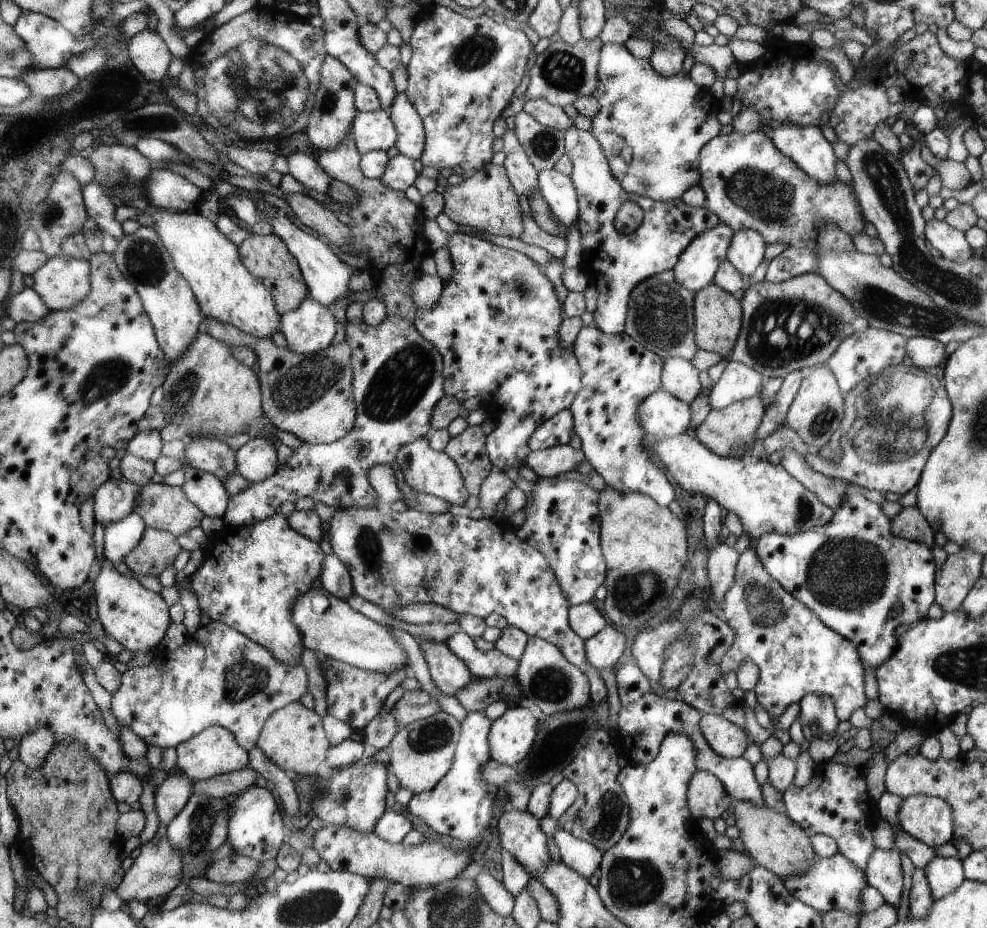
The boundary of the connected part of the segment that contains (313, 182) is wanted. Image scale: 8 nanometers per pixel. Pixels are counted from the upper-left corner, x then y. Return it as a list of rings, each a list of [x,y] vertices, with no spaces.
[[[294,151],[287,156],[289,174],[308,190],[316,190],[326,194],[333,178],[323,170],[316,157]]]

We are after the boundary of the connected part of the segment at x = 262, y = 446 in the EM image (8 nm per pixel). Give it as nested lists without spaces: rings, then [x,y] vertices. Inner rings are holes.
[[[268,439],[249,440],[234,450],[236,473],[250,483],[260,483],[272,477],[279,466],[276,446]]]

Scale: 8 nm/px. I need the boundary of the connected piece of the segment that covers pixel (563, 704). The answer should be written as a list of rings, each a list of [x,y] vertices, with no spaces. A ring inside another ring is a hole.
[[[538,636],[528,638],[515,678],[524,690],[525,703],[537,713],[552,716],[568,710],[584,710],[591,704],[591,686],[587,675],[572,664],[558,647]]]

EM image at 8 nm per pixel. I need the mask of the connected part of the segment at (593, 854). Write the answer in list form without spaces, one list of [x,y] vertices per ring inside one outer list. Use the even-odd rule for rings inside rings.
[[[559,825],[553,836],[563,864],[578,871],[586,879],[597,874],[603,861],[603,852],[600,852],[598,847],[583,839],[575,838],[570,831],[564,830]]]

